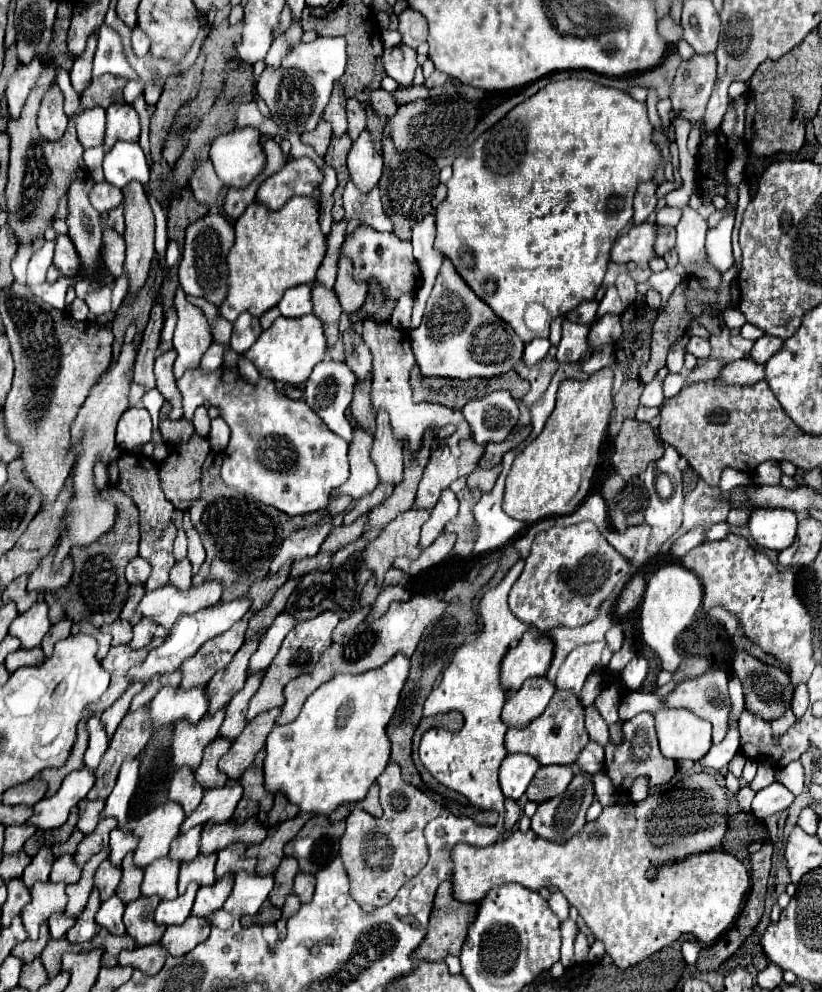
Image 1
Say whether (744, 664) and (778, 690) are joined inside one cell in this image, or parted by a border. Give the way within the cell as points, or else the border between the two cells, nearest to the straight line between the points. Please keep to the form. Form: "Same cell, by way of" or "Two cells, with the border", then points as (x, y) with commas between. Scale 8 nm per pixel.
Same cell, by way of (759, 684)

